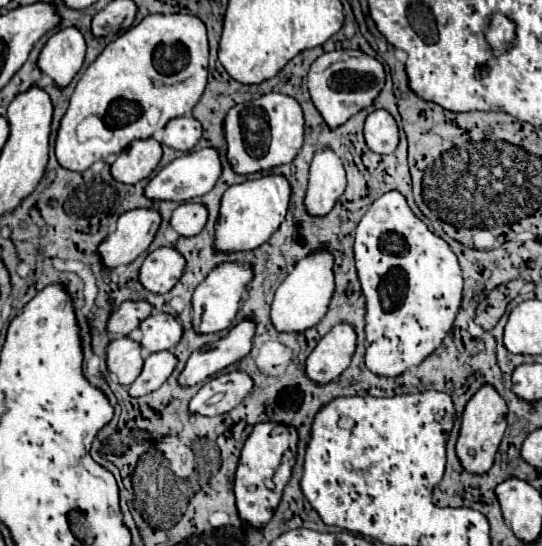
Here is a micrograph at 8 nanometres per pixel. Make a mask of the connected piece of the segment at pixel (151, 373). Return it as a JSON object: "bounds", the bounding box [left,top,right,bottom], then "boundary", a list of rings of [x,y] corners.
{"bounds":[129,351,177,397],"boundary":[[[157,351],[145,357],[145,365],[141,375],[129,385],[131,397],[143,397],[155,389],[159,389],[167,377],[173,373],[177,359],[171,351]]]}

